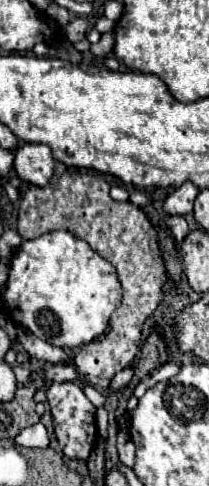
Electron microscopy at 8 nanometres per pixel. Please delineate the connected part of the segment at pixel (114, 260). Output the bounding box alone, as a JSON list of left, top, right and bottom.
[18,163,166,389]

